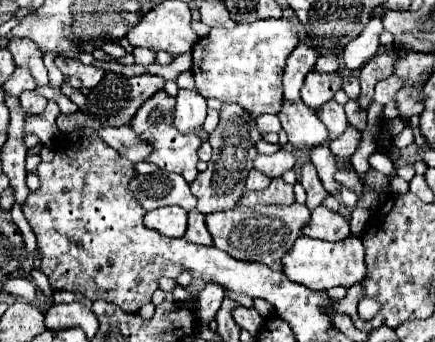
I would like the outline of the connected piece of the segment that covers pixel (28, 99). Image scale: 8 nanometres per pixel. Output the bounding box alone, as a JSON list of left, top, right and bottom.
[20,92,48,114]

